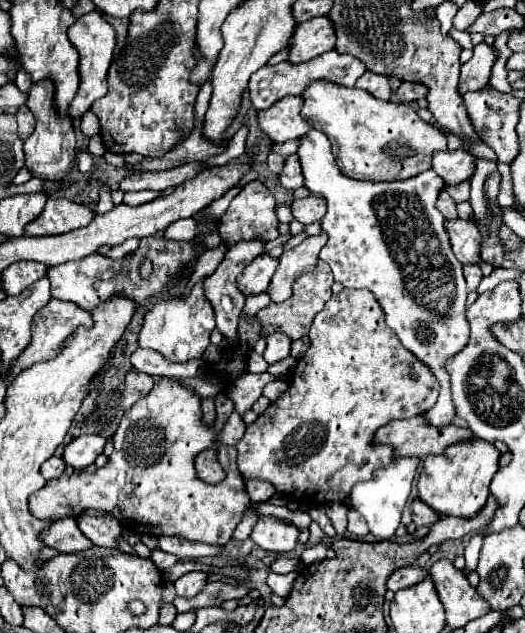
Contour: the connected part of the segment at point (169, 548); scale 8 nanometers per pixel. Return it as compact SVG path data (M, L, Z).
M159 538L159 548L163 552L175 554L179 560L183 558L205 558L205 556L217 556L223 548L221 546L209 546L209 544L201 544L201 542L191 542L185 538Z

